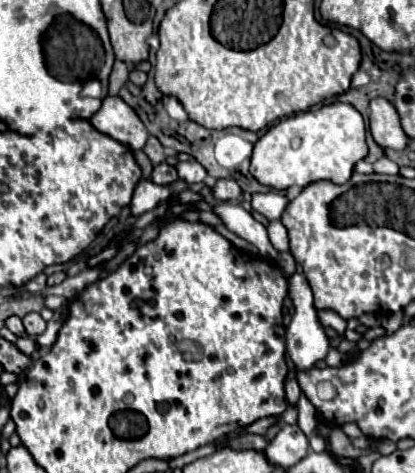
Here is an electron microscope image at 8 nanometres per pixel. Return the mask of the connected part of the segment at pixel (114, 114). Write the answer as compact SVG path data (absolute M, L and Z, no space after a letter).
M105 96L101 110L89 122L99 132L111 136L123 146L129 146L131 150L141 150L149 138L145 124L119 96Z

